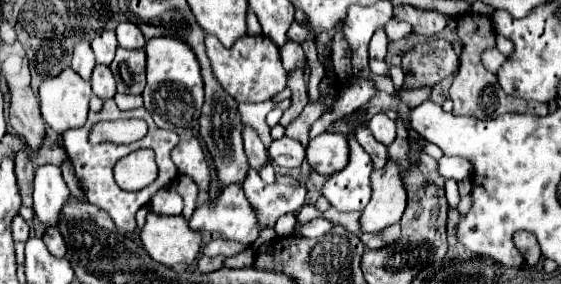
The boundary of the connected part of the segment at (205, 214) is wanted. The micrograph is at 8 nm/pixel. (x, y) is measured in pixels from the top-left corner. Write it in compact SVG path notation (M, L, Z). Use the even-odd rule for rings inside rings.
M240 183L226 185L220 191L220 195L216 195L214 199L208 199L202 207L196 207L188 225L190 225L190 229L194 229L198 233L218 235L218 237L224 237L224 239L238 241L242 245L252 245L264 229L262 223L258 221L258 211L254 211L254 207L250 207L250 201L246 199Z

